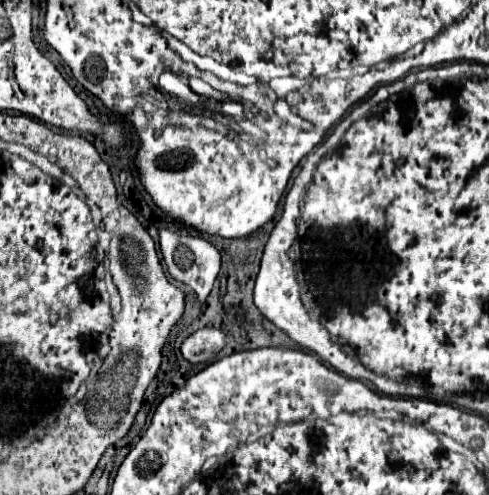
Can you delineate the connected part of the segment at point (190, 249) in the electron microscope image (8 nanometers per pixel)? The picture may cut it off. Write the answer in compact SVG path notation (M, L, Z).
M160 228L160 252L164 256L170 276L178 282L188 284L198 294L198 300L204 302L206 296L210 294L214 280L218 276L218 270L220 270L220 252L208 240L204 240L200 236L172 232L166 228Z

